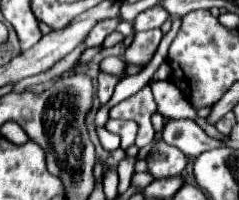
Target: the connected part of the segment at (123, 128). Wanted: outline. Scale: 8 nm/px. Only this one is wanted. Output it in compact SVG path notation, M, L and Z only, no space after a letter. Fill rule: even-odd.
M108 119L106 129L112 131L112 133L118 133L118 135L122 137L122 145L120 145L120 147L122 147L124 151L134 145L136 129L138 129L138 125L136 125L134 121L114 121L114 119Z

